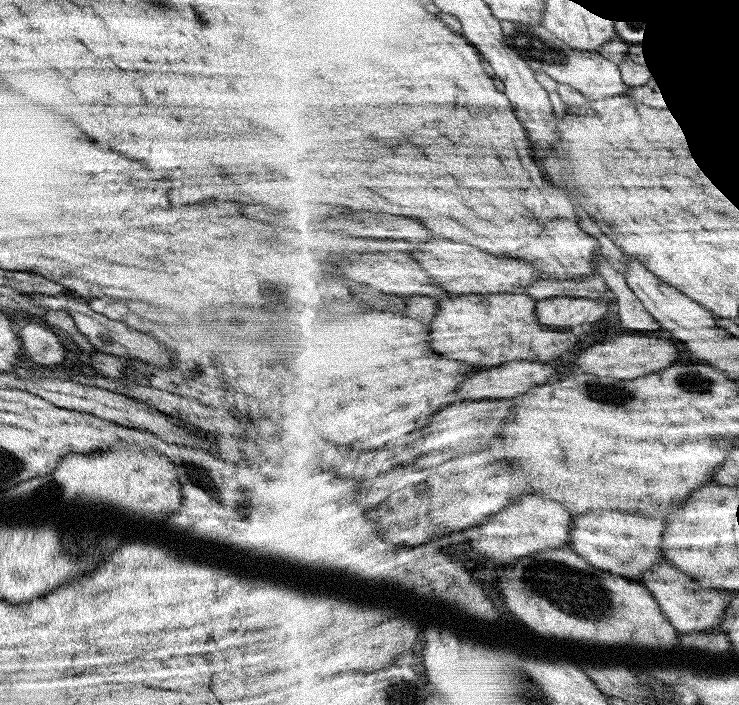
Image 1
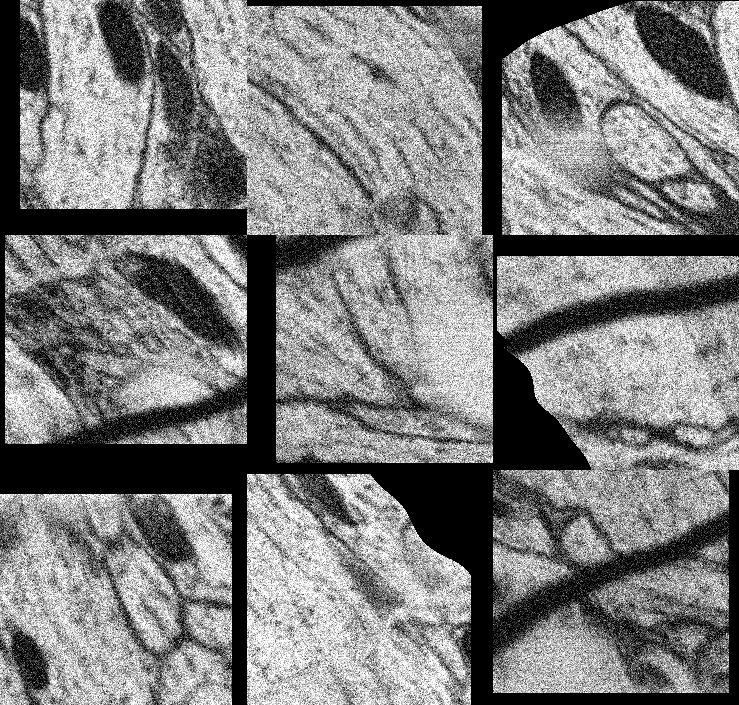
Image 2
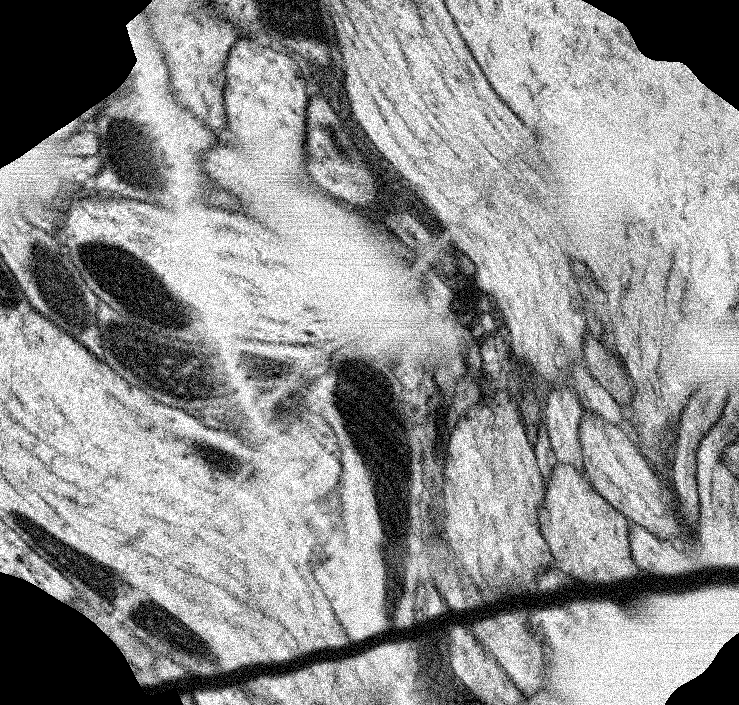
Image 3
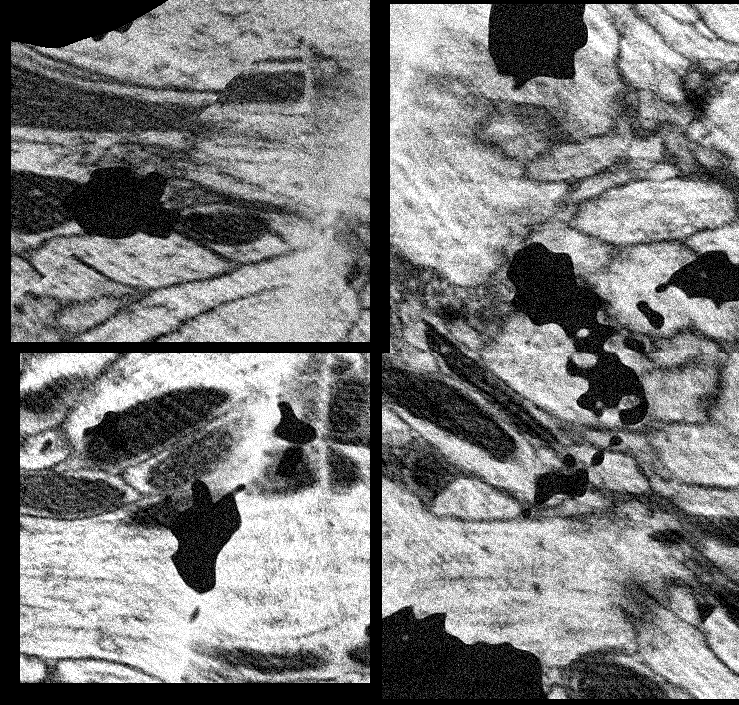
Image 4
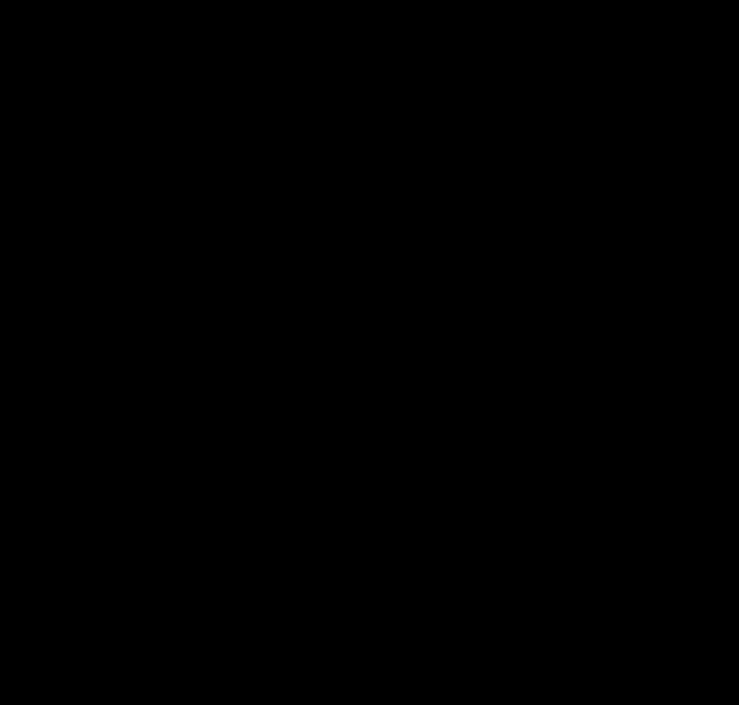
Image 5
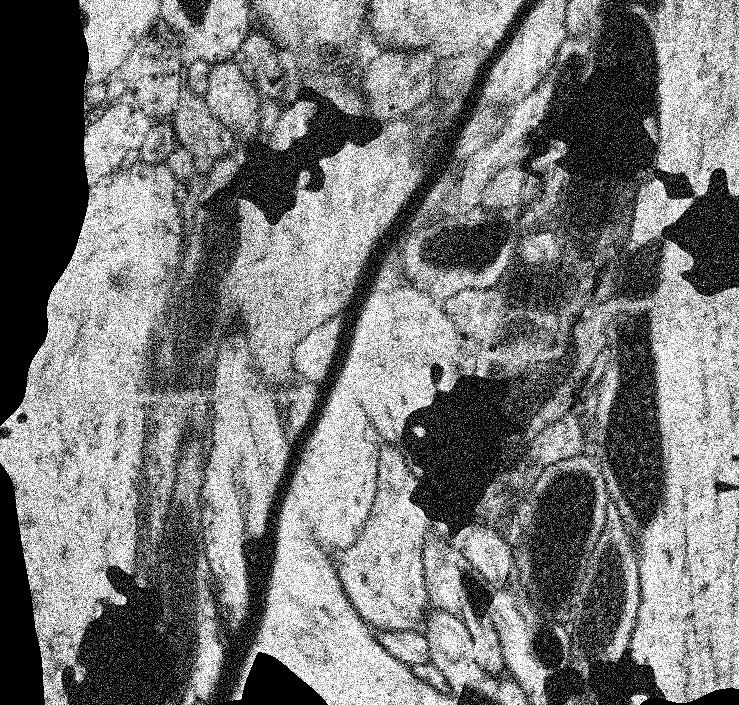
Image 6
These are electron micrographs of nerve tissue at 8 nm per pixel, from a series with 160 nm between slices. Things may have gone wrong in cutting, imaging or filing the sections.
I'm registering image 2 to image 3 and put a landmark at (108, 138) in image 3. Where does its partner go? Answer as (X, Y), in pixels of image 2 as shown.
(656, 17)

